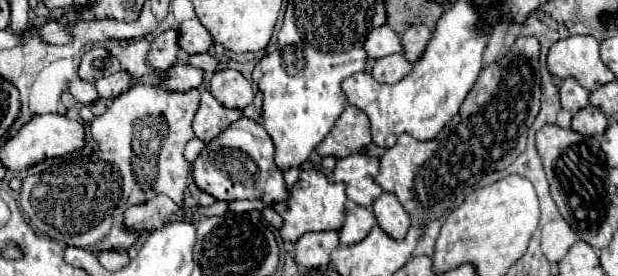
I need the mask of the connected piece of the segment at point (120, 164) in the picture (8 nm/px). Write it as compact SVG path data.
M167 29L157 35L147 53L147 65L155 71L153 81L133 83L131 89L113 99L113 105L101 117L89 123L97 151L89 157L51 165L43 173L29 175L23 181L19 205L31 225L51 239L91 253L127 253L149 233L147 229L125 225L125 211L131 205L143 205L163 193L181 207L169 217L169 223L185 217L183 195L191 165L185 161L183 149L195 137L191 121L199 105L199 91L175 93L163 89L163 77L179 61L179 53L183 51L179 49L177 29Z

